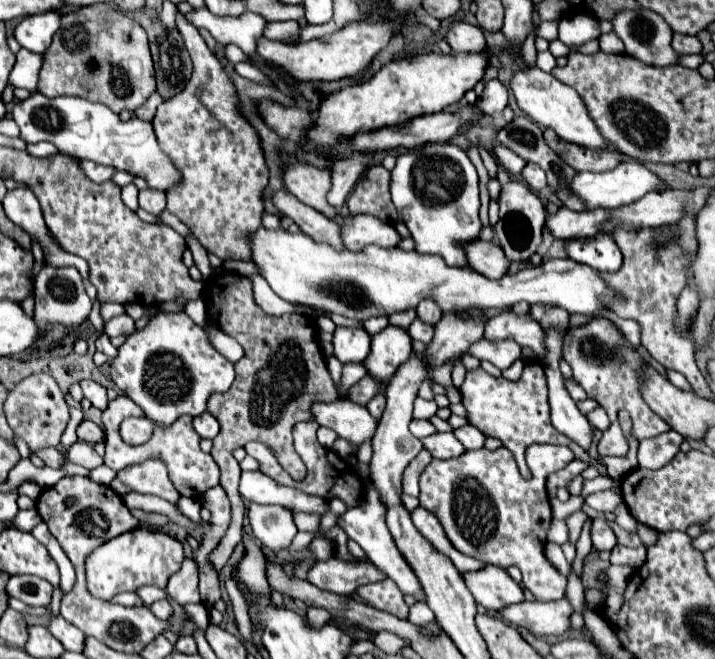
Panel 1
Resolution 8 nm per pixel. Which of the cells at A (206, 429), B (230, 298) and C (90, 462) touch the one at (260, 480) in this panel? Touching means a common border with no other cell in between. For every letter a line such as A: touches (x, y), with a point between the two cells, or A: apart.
A: apart
B: touches (238, 486)
C: apart

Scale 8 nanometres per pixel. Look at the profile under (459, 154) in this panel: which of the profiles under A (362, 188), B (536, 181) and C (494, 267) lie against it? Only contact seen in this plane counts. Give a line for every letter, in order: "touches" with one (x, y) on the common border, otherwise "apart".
A: touches (391, 198)
B: apart
C: touches (464, 251)

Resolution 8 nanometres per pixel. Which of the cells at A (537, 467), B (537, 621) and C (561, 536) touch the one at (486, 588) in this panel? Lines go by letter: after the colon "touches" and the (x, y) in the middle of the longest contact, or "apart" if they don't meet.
A: touches (495, 565)
B: touches (510, 603)
C: apart

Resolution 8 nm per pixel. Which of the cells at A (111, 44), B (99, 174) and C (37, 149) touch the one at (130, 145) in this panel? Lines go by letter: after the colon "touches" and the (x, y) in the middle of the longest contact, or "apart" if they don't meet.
A: touches (80, 96)
B: touches (100, 163)
C: touches (45, 140)

